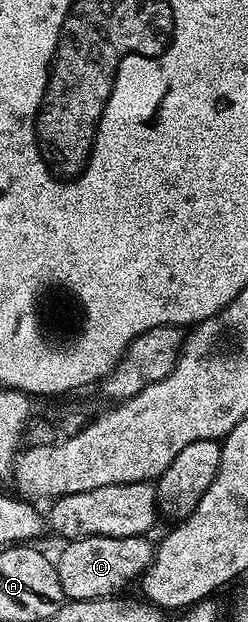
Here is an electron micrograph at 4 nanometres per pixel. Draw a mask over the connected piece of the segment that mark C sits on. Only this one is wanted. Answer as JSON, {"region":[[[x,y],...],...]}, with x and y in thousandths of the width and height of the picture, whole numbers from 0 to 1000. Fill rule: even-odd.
{"region":[[[593,860],[577,862],[528,862],[524,865],[444,865],[440,862],[335,862],[310,868],[270,870],[254,876],[258,883],[242,887],[242,895],[230,892],[222,895],[218,905],[226,915],[234,916],[234,936],[250,936],[250,949],[258,950],[262,960],[274,965],[411,965],[423,961],[464,960],[472,955],[496,953],[484,952],[516,937],[560,934],[565,928],[581,924],[581,918],[601,913],[613,907],[613,897],[621,892],[621,875],[617,870],[597,870],[601,863]]]}

